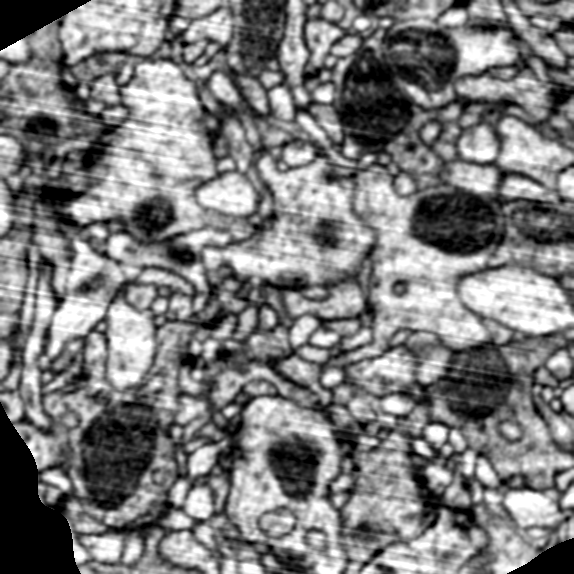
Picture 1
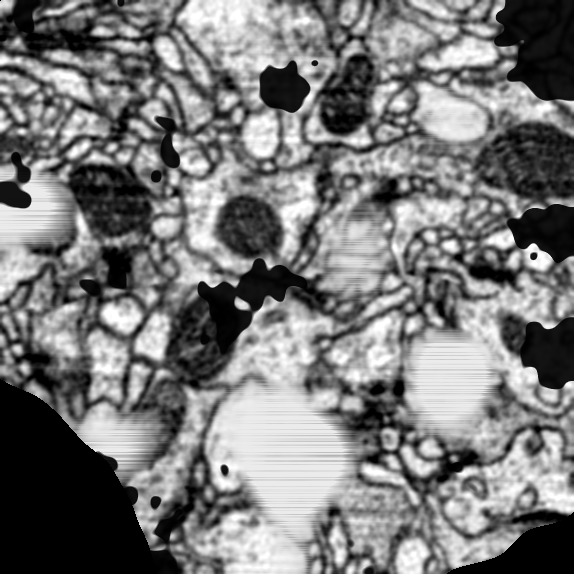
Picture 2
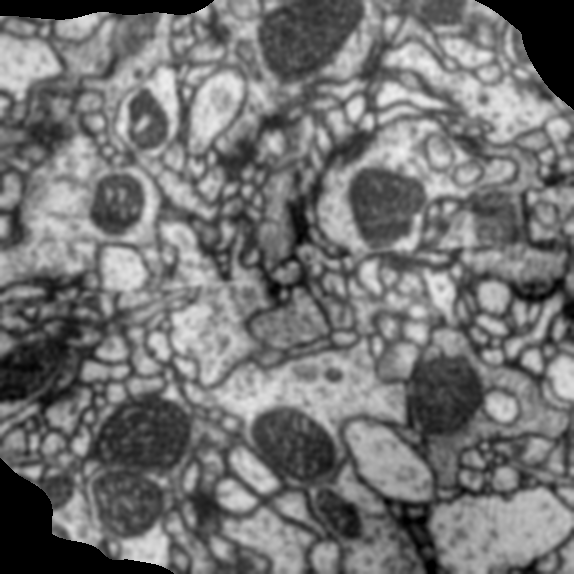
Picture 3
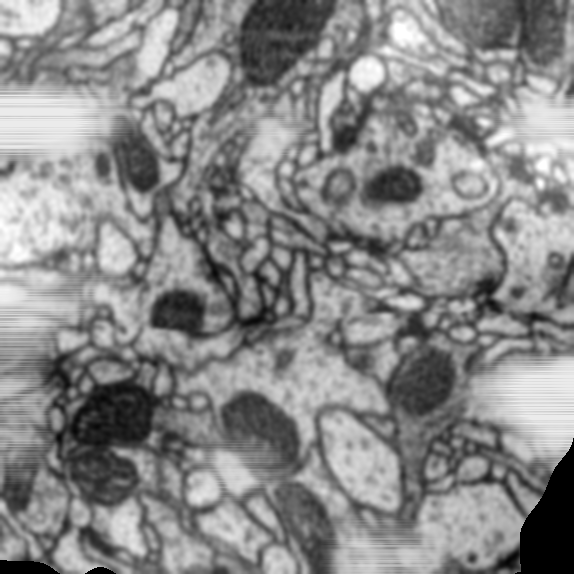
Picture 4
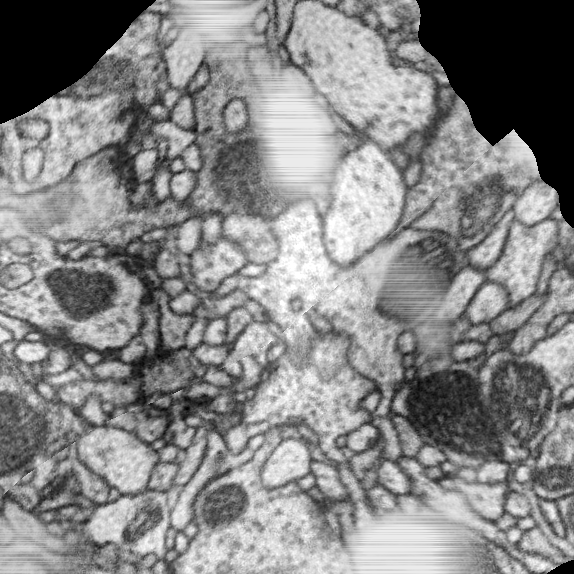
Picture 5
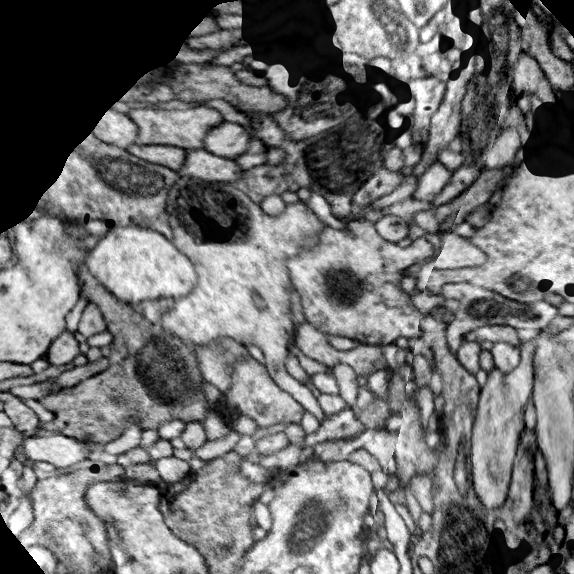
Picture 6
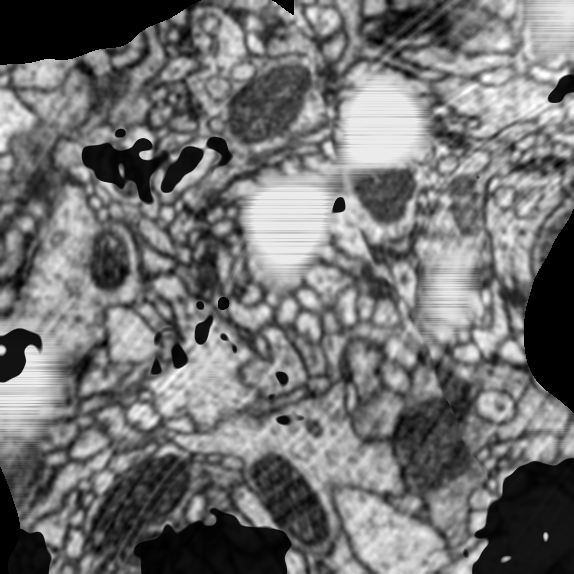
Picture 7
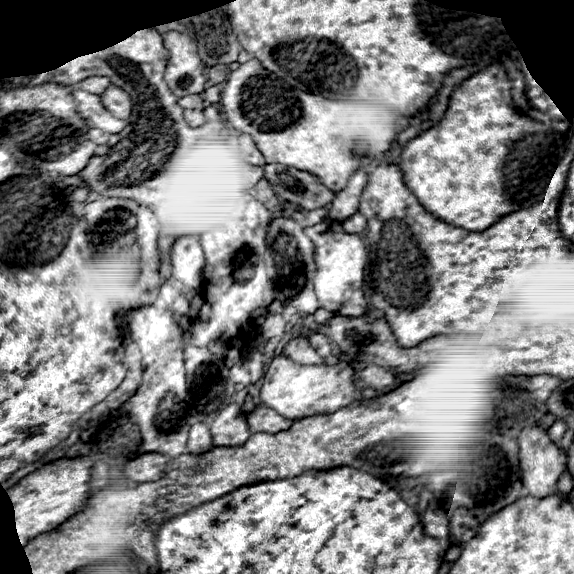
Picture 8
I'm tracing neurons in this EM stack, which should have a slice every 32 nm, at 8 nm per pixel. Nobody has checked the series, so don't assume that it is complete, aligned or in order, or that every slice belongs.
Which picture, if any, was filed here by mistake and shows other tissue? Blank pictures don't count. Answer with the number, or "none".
8

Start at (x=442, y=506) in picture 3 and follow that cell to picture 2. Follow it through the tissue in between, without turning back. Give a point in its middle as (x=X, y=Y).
(x=262, y=565)

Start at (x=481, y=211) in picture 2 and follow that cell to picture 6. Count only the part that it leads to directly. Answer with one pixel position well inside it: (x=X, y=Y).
(x=422, y=492)

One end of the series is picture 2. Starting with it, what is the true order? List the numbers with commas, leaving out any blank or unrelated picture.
2, 4, 6, 1, 5, 7, 3

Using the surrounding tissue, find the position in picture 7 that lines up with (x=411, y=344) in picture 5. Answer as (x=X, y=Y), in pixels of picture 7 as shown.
(x=230, y=465)

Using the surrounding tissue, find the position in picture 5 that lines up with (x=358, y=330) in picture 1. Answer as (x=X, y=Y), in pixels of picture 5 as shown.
(x=242, y=310)

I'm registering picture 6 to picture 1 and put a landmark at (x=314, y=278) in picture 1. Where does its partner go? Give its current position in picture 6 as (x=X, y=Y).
(x=348, y=329)

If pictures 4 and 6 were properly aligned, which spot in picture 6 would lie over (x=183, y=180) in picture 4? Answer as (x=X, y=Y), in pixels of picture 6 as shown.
(x=444, y=336)

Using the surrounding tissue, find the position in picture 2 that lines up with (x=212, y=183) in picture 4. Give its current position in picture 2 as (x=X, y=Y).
(x=376, y=184)

